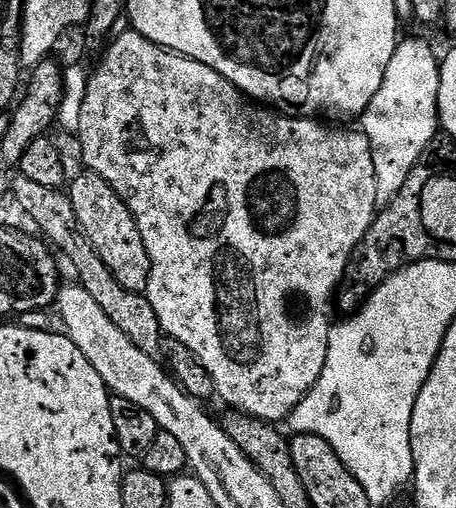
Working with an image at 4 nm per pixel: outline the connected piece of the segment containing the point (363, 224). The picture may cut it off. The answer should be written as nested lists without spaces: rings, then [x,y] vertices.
[[[133,29],[121,33],[120,36],[110,40],[111,48],[103,55],[103,60],[99,63],[99,68],[92,70],[88,78],[88,92],[85,93],[85,101],[81,107],[81,123],[77,134],[79,147],[83,150],[83,159],[86,170],[92,171],[95,175],[100,175],[106,183],[108,183],[115,192],[121,197],[121,201],[125,201],[125,205],[129,209],[129,213],[133,213],[133,217],[137,221],[137,229],[141,233],[141,241],[145,241],[145,249],[149,253],[149,261],[151,268],[149,269],[149,277],[147,278],[147,290],[145,292],[149,305],[153,305],[153,313],[157,313],[157,321],[163,328],[163,334],[166,338],[181,341],[181,345],[185,345],[185,349],[189,349],[197,357],[197,361],[201,361],[201,365],[205,365],[205,369],[209,373],[209,377],[213,377],[213,385],[215,386],[215,395],[223,398],[232,408],[232,412],[241,415],[252,415],[255,419],[264,419],[265,422],[275,425],[280,421],[286,420],[291,414],[291,410],[311,391],[316,381],[321,377],[321,369],[327,368],[325,365],[325,357],[327,356],[327,346],[329,345],[329,333],[333,326],[333,318],[331,319],[331,295],[336,294],[337,288],[342,282],[343,276],[347,272],[347,262],[351,260],[351,255],[359,247],[359,242],[365,237],[365,233],[371,228],[371,222],[377,214],[377,177],[375,176],[375,166],[373,165],[373,157],[371,156],[371,146],[366,135],[362,130],[355,131],[338,131],[338,126],[328,125],[323,121],[313,119],[304,119],[286,113],[280,113],[274,109],[264,109],[260,104],[250,100],[242,91],[233,86],[225,77],[221,77],[221,73],[217,73],[213,69],[209,69],[209,65],[201,65],[201,61],[193,61],[184,55],[177,55],[173,51],[167,51],[164,47],[159,47],[153,41],[146,39],[141,33],[137,33]]]

